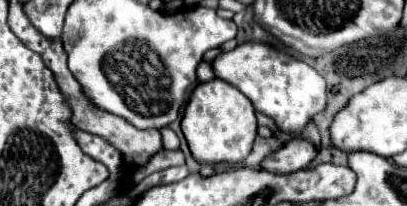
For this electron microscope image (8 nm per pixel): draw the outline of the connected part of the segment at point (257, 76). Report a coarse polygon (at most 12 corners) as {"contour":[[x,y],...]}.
{"contour":[[249,41],[213,61],[255,111],[299,135],[327,105],[307,63]]}

